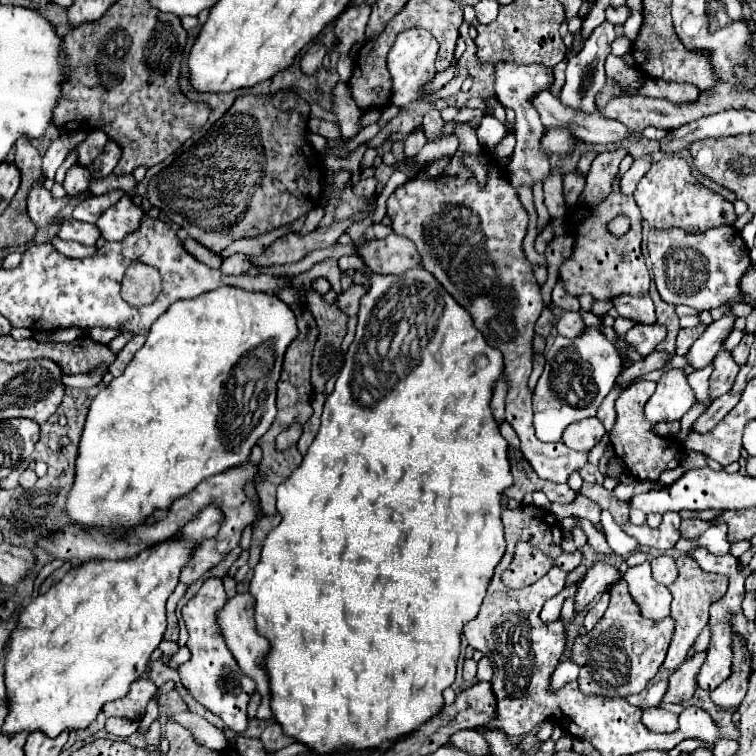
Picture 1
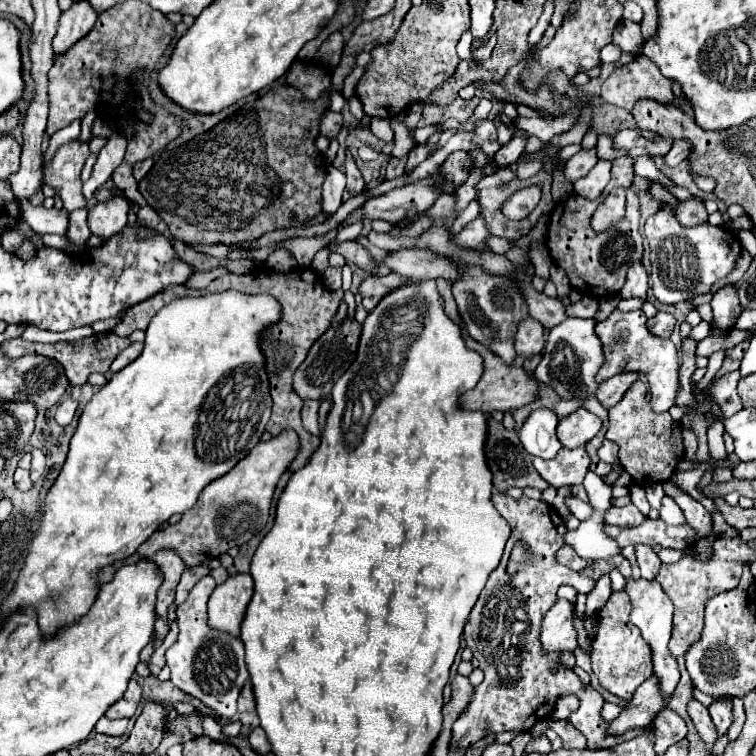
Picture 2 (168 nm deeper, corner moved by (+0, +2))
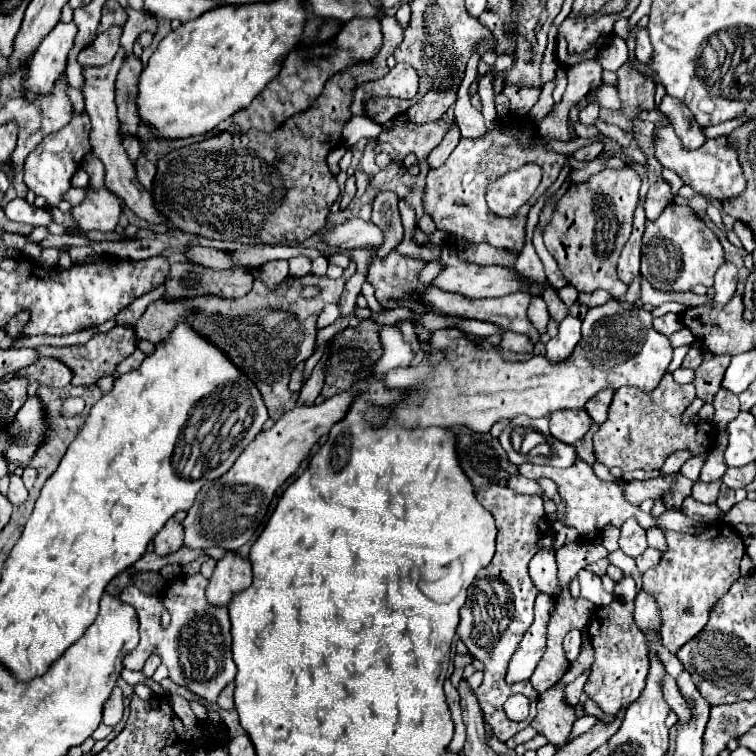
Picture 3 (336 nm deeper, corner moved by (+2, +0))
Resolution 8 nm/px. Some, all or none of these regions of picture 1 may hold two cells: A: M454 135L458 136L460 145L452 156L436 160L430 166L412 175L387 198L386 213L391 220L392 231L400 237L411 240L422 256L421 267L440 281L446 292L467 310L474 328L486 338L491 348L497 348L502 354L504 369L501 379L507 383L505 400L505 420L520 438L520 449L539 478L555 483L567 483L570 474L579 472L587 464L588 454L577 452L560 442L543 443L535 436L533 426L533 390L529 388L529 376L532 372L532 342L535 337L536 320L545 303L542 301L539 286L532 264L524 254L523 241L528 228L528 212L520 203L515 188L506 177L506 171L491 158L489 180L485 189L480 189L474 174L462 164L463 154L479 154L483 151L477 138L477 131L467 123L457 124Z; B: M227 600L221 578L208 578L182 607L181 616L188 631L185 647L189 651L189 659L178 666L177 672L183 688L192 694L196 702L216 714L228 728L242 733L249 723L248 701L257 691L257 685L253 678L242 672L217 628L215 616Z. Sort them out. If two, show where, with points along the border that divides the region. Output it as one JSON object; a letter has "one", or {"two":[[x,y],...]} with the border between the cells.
{"A":"one","B":"one"}

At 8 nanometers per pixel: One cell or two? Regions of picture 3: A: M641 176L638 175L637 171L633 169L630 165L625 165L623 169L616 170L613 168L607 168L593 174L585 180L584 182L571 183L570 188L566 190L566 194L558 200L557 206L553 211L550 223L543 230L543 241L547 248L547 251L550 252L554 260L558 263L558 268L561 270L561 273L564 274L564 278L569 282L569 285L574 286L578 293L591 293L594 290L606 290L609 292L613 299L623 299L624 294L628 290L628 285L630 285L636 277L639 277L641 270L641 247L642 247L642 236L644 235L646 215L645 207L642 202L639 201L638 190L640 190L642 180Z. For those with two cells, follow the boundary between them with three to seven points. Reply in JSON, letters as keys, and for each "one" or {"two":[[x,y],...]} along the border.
{"A":{"two":[[639,201],[632,215],[631,231],[616,262],[616,273],[627,285]]}}

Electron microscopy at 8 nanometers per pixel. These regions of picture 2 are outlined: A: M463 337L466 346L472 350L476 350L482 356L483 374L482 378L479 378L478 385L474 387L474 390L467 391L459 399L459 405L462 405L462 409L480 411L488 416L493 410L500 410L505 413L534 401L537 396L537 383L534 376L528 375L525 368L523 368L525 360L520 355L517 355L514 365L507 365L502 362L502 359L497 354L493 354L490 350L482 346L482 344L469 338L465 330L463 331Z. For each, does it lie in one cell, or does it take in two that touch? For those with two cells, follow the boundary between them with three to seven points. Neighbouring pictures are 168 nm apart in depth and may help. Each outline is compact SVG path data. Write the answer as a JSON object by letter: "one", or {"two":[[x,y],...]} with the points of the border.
{"A":"one"}

